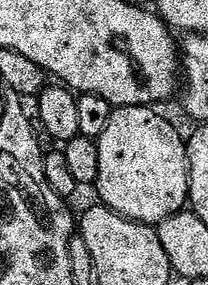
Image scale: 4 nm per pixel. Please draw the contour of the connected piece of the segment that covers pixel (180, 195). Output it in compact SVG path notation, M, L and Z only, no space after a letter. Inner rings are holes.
M125 106L113 109L110 116L109 124L106 132L102 133L98 141L98 178L95 182L95 189L100 189L99 201L103 205L108 206L120 217L124 217L126 221L140 222L142 225L159 227L161 222L167 221L175 214L179 214L181 210L189 205L188 201L188 148L183 141L176 139L176 134L172 131L172 126L164 118L159 118L156 115L157 111L152 108L145 108L142 106Z

